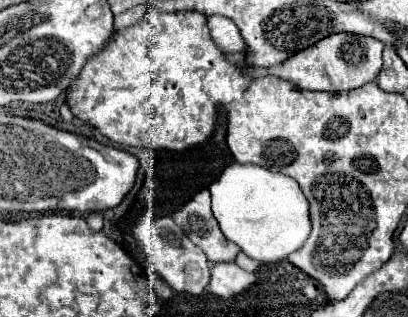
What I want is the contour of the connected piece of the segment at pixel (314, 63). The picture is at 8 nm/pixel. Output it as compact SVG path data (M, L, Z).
M332 34L306 50L300 50L292 58L288 58L282 64L276 64L272 68L250 68L246 70L260 76L276 76L280 80L286 80L294 84L298 90L310 90L310 92L346 92L356 90L358 86L364 86L368 82L374 82L380 68L382 68L382 48L384 44L376 38L368 36L356 36L356 34Z

